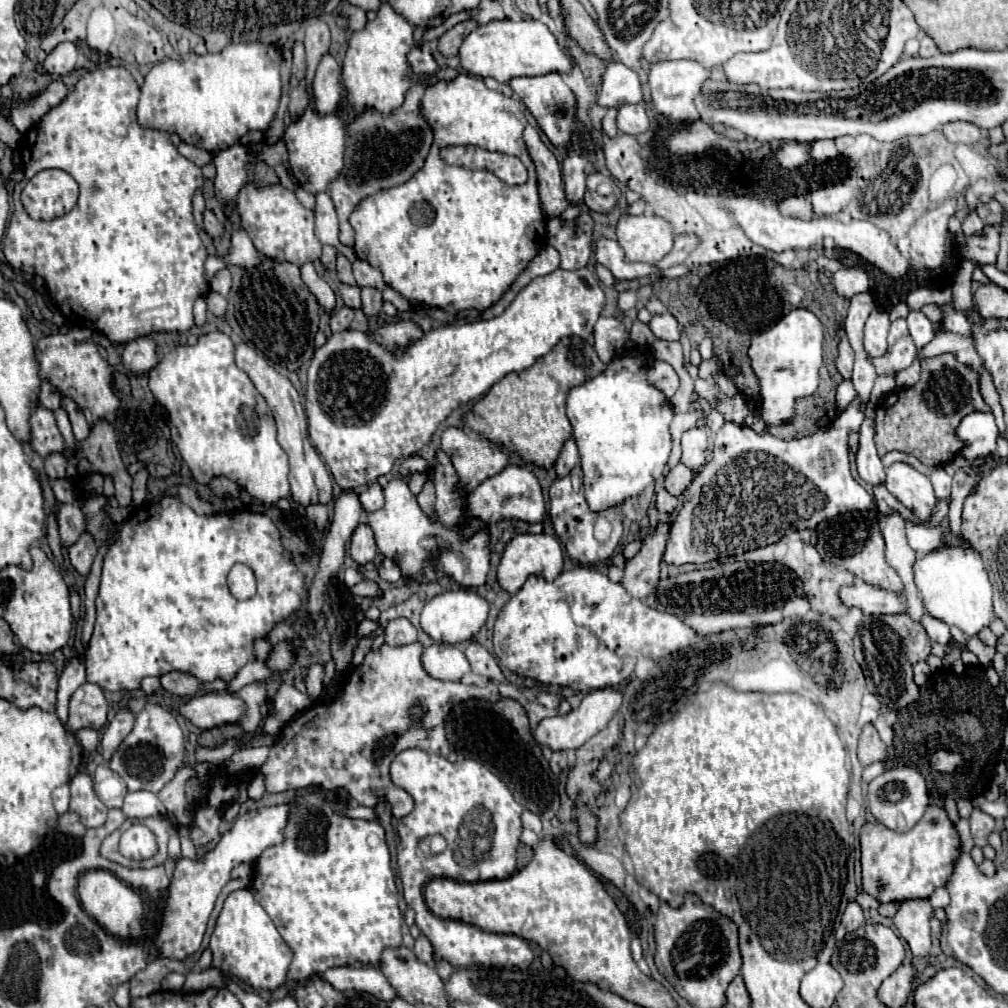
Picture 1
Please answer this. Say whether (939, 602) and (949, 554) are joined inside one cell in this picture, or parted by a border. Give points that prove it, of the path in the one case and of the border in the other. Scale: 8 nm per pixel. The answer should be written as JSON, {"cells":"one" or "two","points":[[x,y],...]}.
{"cells":"one","points":[[952,577]]}

